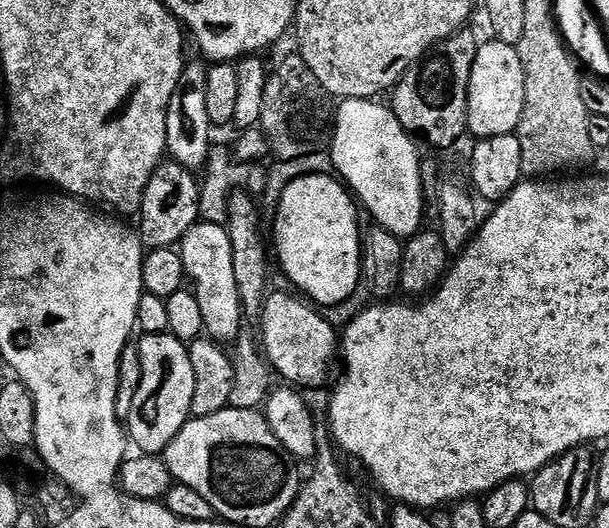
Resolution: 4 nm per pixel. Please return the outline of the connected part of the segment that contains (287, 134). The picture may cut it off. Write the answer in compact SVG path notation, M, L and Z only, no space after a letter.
M291 53L288 59L280 61L267 76L267 84L263 90L265 97L261 104L261 121L259 126L263 129L269 145L271 155L279 159L303 159L306 155L315 155L318 151L326 152L334 133L336 100L317 81L317 76L313 74L313 69L305 65L305 61L298 53Z

